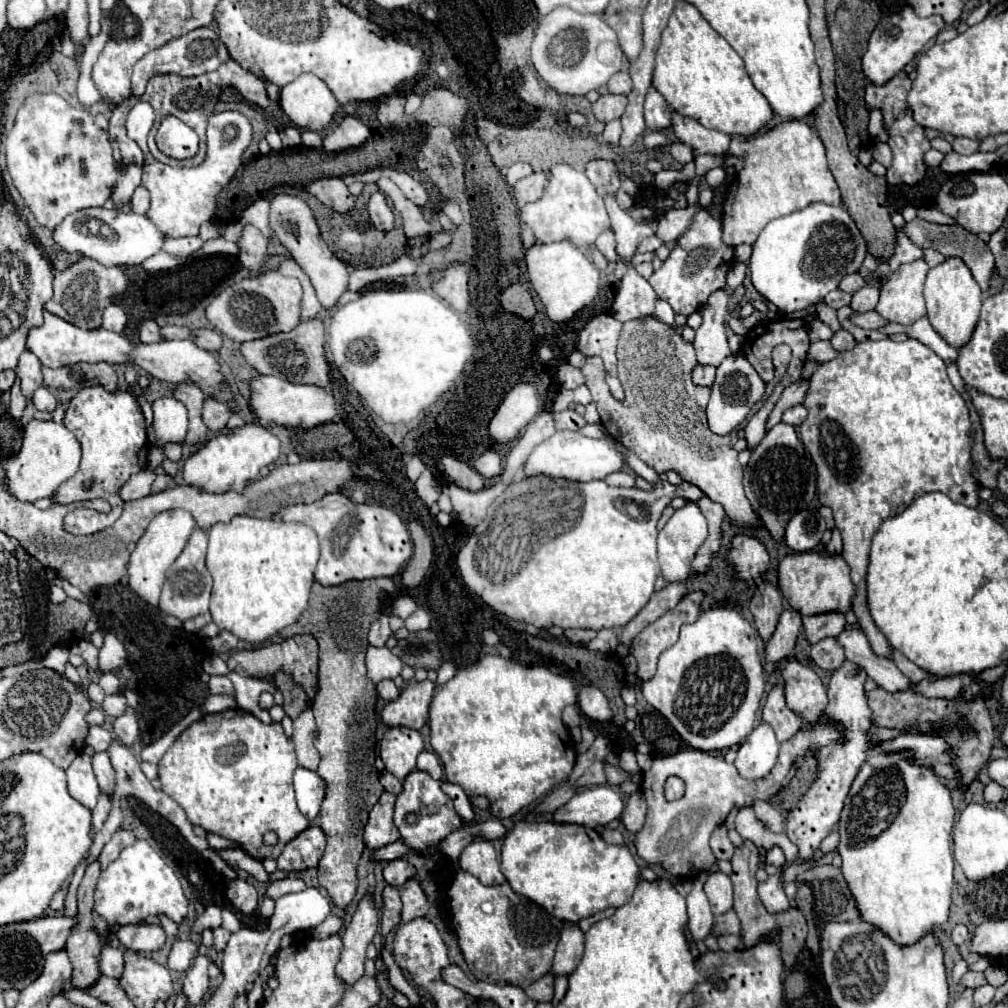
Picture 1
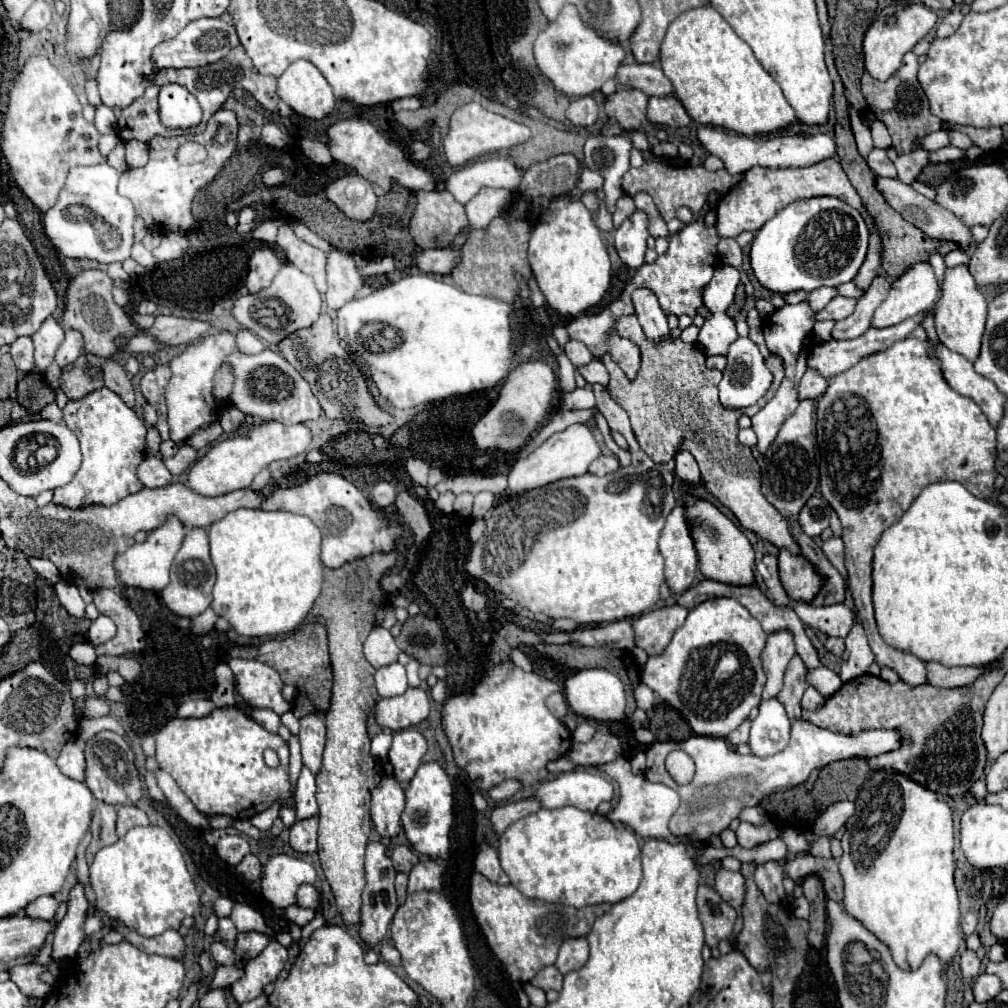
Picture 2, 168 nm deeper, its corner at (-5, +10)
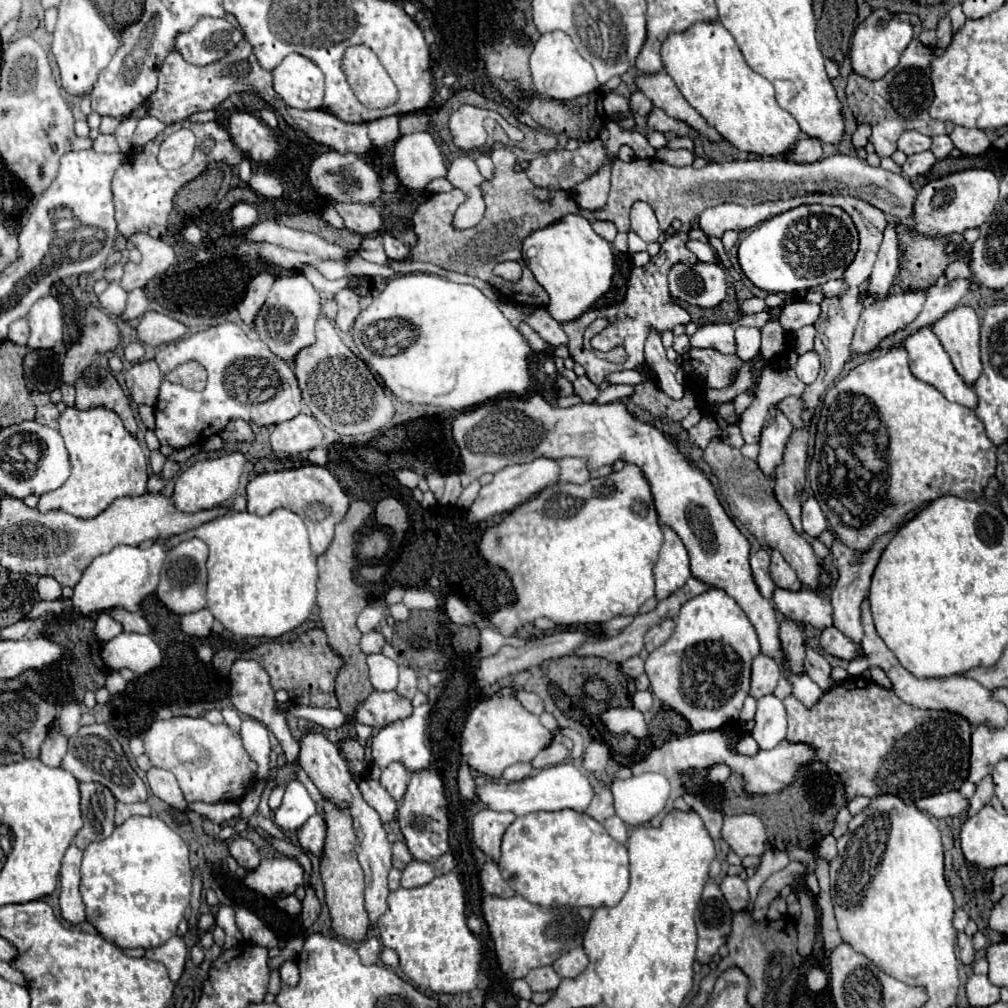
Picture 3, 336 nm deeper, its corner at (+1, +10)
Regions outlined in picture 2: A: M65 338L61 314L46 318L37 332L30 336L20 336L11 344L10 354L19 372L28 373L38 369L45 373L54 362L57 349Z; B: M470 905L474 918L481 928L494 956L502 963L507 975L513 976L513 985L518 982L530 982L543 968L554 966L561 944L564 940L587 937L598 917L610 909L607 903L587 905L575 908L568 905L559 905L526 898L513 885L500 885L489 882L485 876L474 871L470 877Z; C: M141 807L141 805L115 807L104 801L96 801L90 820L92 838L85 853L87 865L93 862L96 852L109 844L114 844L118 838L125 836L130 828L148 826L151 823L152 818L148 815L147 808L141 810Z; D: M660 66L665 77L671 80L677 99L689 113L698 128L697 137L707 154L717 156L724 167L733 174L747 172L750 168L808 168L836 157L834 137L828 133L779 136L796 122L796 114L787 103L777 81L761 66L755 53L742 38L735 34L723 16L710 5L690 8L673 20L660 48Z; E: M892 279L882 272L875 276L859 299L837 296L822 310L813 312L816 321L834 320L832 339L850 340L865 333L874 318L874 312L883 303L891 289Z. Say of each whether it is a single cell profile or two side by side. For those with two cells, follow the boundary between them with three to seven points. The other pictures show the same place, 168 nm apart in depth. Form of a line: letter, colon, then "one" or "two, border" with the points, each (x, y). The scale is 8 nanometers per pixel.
A: two, border (32, 337), (33, 353), (34, 368)
B: one
C: two, border (117, 807), (115, 832), (118, 837)
D: two, border (700, 127), (709, 125), (750, 136), (778, 135)
E: two, border (858, 299), (848, 315), (835, 321)

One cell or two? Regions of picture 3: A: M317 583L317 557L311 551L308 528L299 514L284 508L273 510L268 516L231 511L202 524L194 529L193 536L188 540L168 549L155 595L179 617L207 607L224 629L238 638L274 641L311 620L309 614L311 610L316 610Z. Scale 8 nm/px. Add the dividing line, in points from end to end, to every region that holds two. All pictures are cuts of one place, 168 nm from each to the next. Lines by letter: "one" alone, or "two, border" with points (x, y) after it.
A: two, border (193, 536), (198, 537), (208, 549), (205, 561), (207, 573), (205, 584), (206, 606)

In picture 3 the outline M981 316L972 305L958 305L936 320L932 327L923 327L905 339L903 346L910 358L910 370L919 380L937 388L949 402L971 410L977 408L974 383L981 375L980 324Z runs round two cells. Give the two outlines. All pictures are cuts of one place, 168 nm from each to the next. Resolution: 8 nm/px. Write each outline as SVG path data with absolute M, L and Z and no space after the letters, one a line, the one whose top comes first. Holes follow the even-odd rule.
M958 305L932 324L933 333L949 354L953 367L972 385L982 372L980 321L981 316L972 305Z
M923 327L915 332L912 336L905 339L903 344L910 358L910 370L919 380L931 384L937 388L949 402L961 404L971 410L977 408L978 397L975 392L974 385L967 384L962 376L957 373L955 367L949 358L949 354L943 349L943 345L939 342L939 338L933 333L932 327Z

